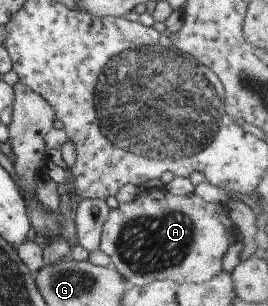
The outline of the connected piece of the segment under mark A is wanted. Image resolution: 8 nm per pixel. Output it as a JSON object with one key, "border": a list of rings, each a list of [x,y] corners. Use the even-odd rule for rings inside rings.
{"border":[[[164,187],[141,189],[129,202],[109,209],[103,222],[99,247],[110,259],[111,267],[135,287],[143,287],[154,281],[171,280],[178,283],[202,284],[221,272],[221,259],[227,251],[236,226],[229,219],[228,209],[219,203],[210,203],[193,192],[173,195]]]}

